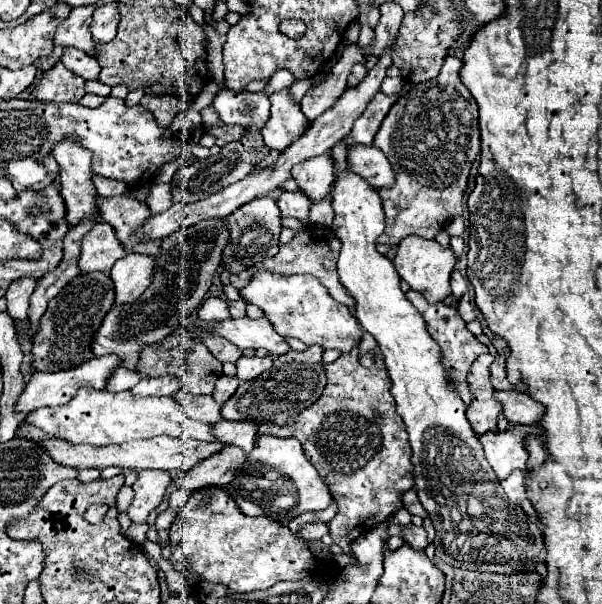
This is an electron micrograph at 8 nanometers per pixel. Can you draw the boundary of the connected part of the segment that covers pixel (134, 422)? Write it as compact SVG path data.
M80 388L76 396L62 406L32 410L22 424L36 426L48 436L62 438L70 444L90 446L124 444L128 440L152 438L160 434L176 438L194 438L204 442L216 440L212 436L212 426L188 418L188 414L184 414L184 410L180 410L180 404L172 398L134 398L130 392L108 392L92 388Z

